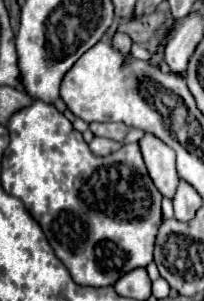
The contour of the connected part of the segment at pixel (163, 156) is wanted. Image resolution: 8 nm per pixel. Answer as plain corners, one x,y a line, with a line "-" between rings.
144,133
144,137
138,141
140,151
144,157
144,163
148,167
148,173
156,185
156,189
164,195
170,197
174,195
178,187
178,173
176,173
176,153
156,135

